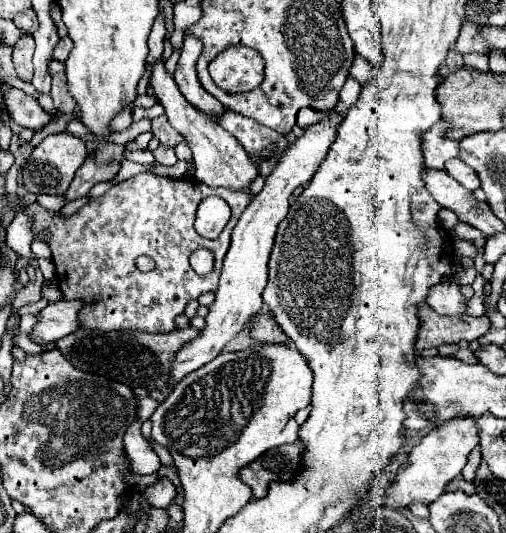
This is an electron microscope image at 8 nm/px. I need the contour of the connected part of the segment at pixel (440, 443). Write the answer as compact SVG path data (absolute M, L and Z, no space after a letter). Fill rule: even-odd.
M458 416L436 426L434 432L428 432L420 440L420 444L416 444L410 450L406 462L398 470L396 480L386 488L386 496L388 496L386 504L394 510L400 510L400 508L406 508L410 500L416 500L416 498L426 504L436 500L446 490L446 484L462 472L462 468L466 466L468 454L478 446L478 438L480 438L478 426L472 416Z

